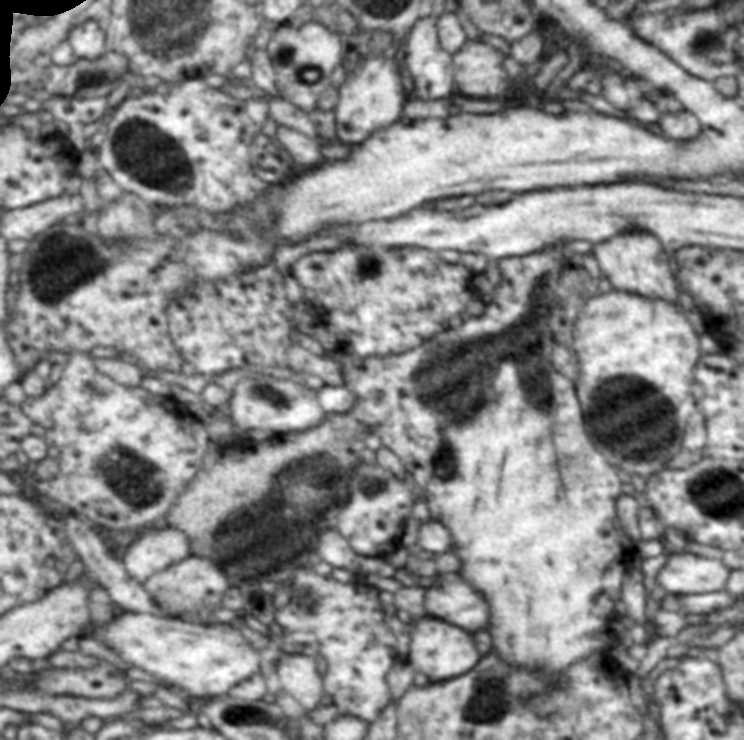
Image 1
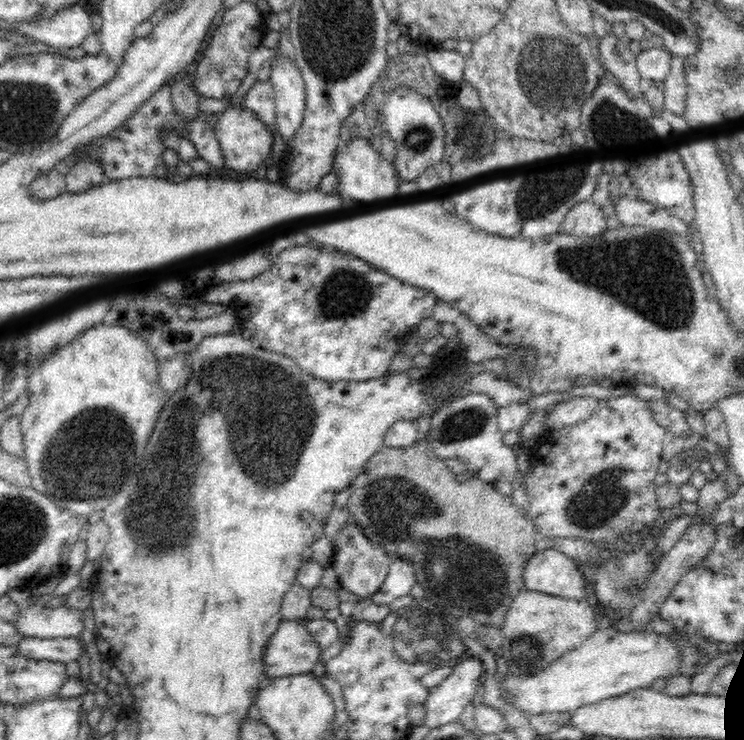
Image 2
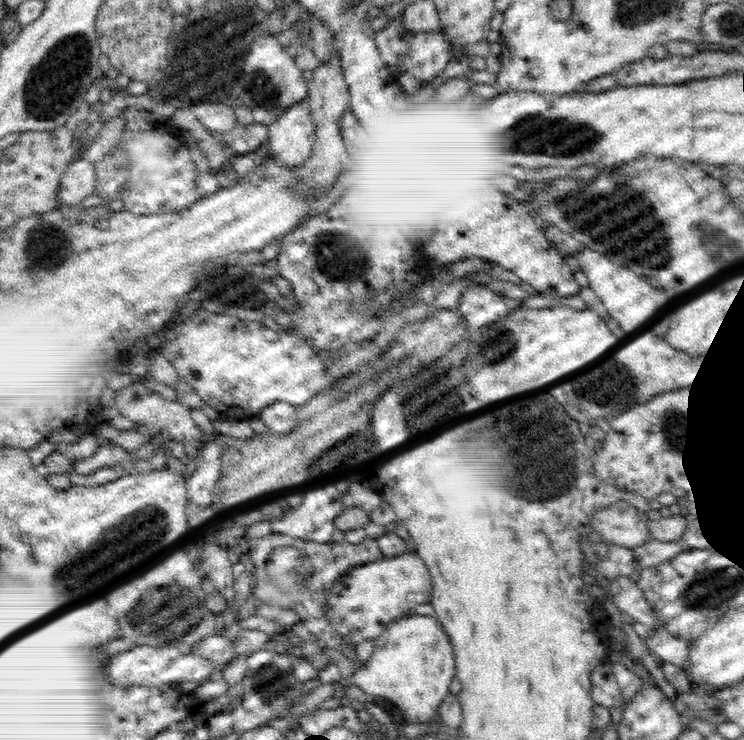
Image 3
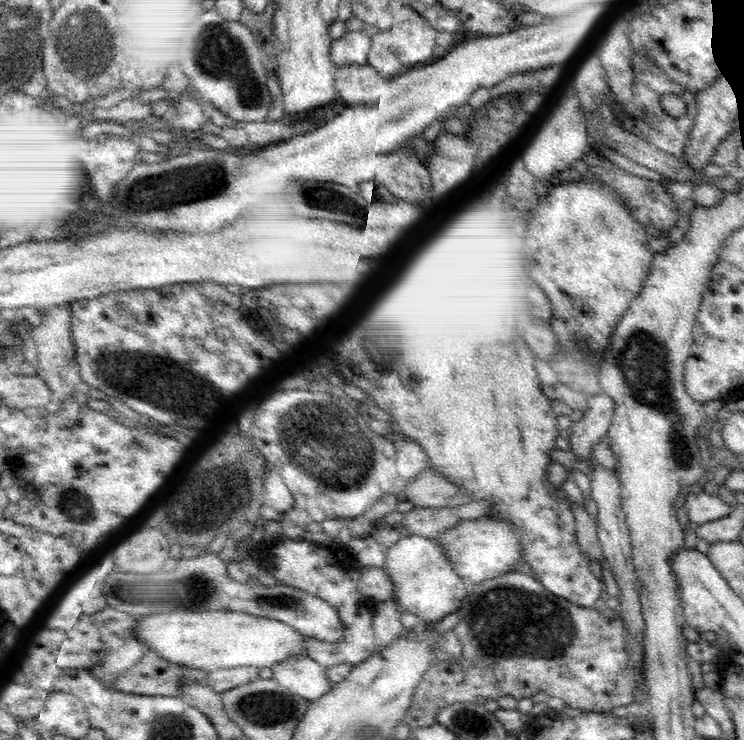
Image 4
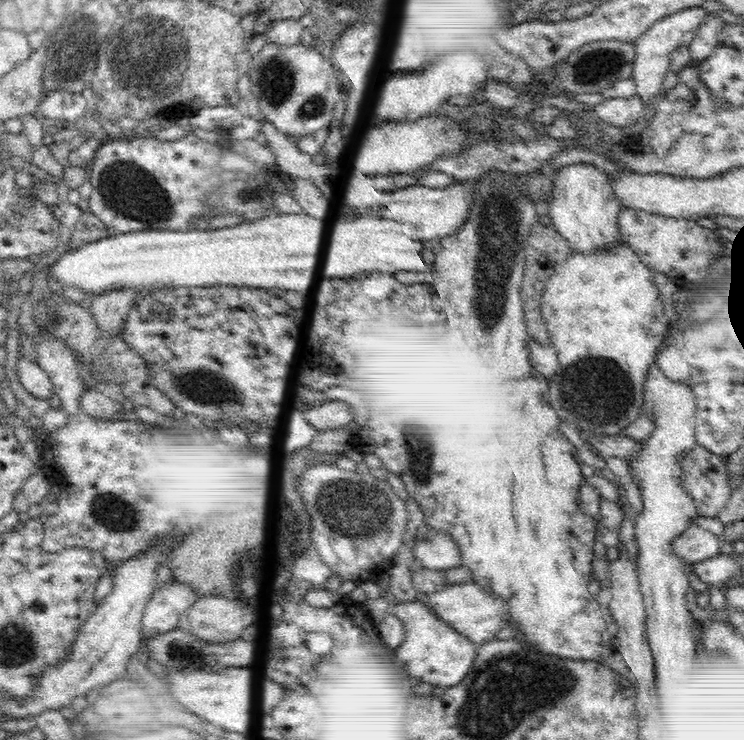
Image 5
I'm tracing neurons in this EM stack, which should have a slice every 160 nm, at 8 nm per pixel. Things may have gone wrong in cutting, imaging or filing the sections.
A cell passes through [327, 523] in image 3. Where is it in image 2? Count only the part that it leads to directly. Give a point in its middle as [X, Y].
[360, 566]

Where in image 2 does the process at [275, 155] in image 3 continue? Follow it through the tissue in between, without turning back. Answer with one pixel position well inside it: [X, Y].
[361, 174]

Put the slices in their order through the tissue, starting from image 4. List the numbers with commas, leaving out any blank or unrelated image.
4, 5, 1, 2, 3

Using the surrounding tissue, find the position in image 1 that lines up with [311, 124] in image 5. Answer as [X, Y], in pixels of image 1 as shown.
[315, 92]

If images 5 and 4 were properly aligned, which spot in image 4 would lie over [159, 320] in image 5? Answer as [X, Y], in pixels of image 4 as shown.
[113, 313]

